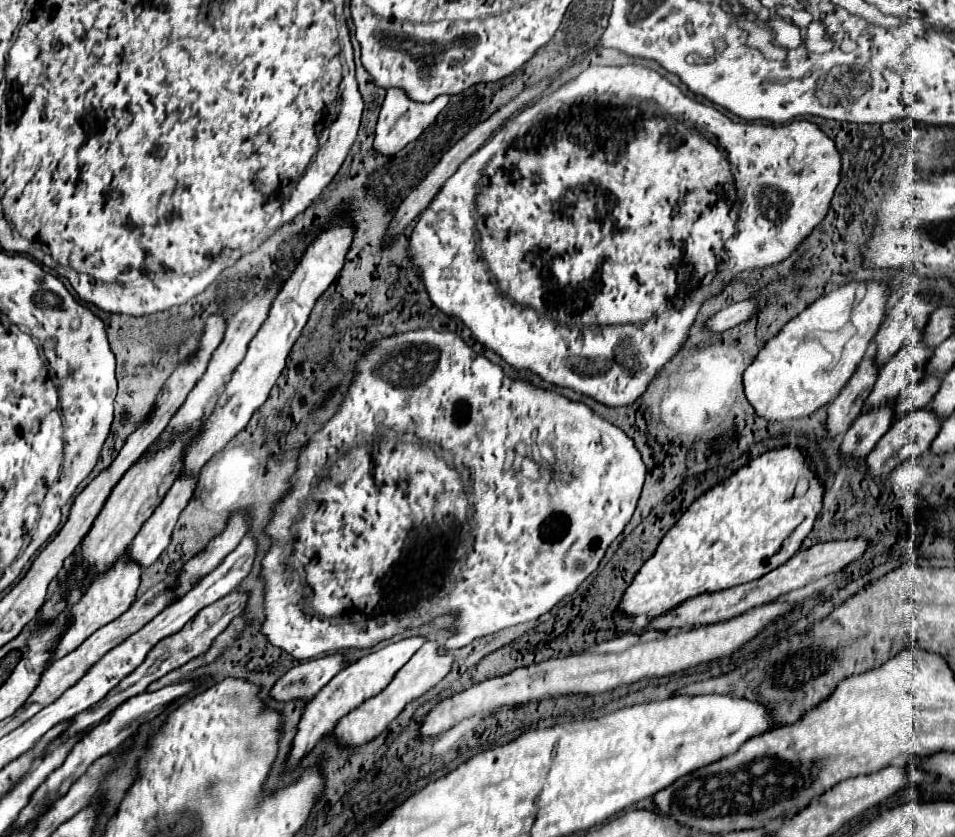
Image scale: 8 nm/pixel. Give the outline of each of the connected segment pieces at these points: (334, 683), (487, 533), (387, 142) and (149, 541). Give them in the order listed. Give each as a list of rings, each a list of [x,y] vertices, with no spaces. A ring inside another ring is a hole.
[[[407,638],[395,644],[389,644],[381,650],[375,650],[371,654],[365,654],[361,660],[357,660],[355,664],[347,666],[345,670],[341,670],[335,678],[331,678],[331,682],[327,686],[323,686],[323,690],[307,704],[301,722],[299,722],[299,732],[293,740],[293,750],[291,750],[291,758],[289,758],[289,766],[295,766],[295,762],[305,756],[315,744],[317,740],[327,734],[331,728],[337,726],[337,722],[349,714],[353,708],[357,708],[359,704],[363,704],[367,698],[379,694],[397,674],[397,670],[423,646],[423,638]]]
[[[431,328],[413,330],[413,332],[395,334],[391,338],[379,338],[379,342],[371,342],[371,346],[365,348],[363,356],[355,364],[349,390],[347,390],[343,402],[339,404],[337,412],[333,414],[331,420],[325,422],[325,426],[319,432],[313,434],[313,444],[311,444],[311,438],[309,438],[307,444],[301,448],[299,456],[297,456],[297,470],[295,470],[295,476],[293,476],[293,488],[285,498],[279,500],[279,504],[275,504],[273,516],[271,516],[267,528],[265,528],[265,534],[271,538],[271,548],[265,554],[265,558],[261,560],[261,574],[259,574],[261,580],[265,582],[265,590],[263,590],[265,592],[265,602],[263,602],[265,620],[261,624],[261,634],[275,648],[287,652],[289,656],[293,656],[297,660],[311,660],[311,658],[317,658],[317,656],[323,656],[323,654],[333,654],[333,652],[349,650],[349,648],[371,650],[379,642],[389,640],[395,634],[403,634],[411,626],[421,628],[421,624],[431,622],[435,616],[455,614],[453,626],[447,628],[451,632],[451,638],[445,638],[445,644],[443,644],[443,650],[449,652],[449,650],[469,646],[477,638],[495,634],[499,630],[517,626],[517,624],[523,624],[523,622],[529,622],[529,620],[537,620],[539,616],[551,612],[565,596],[575,594],[579,584],[599,568],[599,562],[603,560],[611,542],[629,524],[629,520],[635,512],[637,500],[641,496],[645,470],[647,470],[643,460],[641,460],[641,454],[639,454],[635,442],[621,428],[617,428],[617,426],[609,424],[607,420],[599,418],[583,402],[571,402],[571,400],[567,400],[559,394],[553,394],[553,392],[543,390],[543,388],[535,388],[527,382],[523,382],[523,390],[511,390],[513,384],[521,386],[521,382],[509,380],[509,376],[505,376],[499,366],[491,364],[485,356],[473,352],[457,334],[451,334],[451,332],[437,332],[437,330],[431,330]],[[535,430],[539,432],[537,446],[545,452],[551,452],[549,470],[555,474],[553,476],[553,482],[557,484],[555,500],[553,500],[553,492],[541,490],[541,482],[529,482],[523,476],[520,469],[517,468],[519,462],[514,462],[513,468],[509,468],[507,472],[503,470],[505,450],[515,448],[519,440],[525,440],[527,457],[530,458],[528,456],[528,444],[533,442],[533,432]],[[377,432],[391,434],[391,436],[402,434],[403,437],[411,440],[421,440],[421,444],[415,444],[415,442],[409,442],[409,440],[403,440],[403,438],[395,438],[395,440],[387,440],[387,448],[381,450],[381,444],[375,442]],[[356,443],[363,446],[365,454],[371,448],[371,458],[369,460],[367,460],[367,456],[363,456],[365,458],[365,462],[363,462],[359,452],[351,454],[351,450]],[[433,444],[439,444],[441,448],[451,452],[453,462],[449,464],[445,460],[445,456],[441,454],[441,450]],[[319,462],[325,464],[325,468],[327,468],[325,476],[327,478],[319,478]],[[457,469],[467,469],[471,472],[473,486],[469,490],[467,490],[465,480]],[[271,558],[279,560],[283,566],[281,568],[271,568],[271,562],[269,562]]]
[[[387,90],[385,102],[381,106],[381,114],[379,114],[379,122],[377,122],[377,136],[375,136],[375,150],[385,154],[385,156],[393,156],[397,154],[401,148],[405,148],[409,142],[413,142],[415,138],[419,138],[423,134],[423,130],[437,118],[437,114],[449,104],[451,98],[447,96],[439,96],[435,98],[435,102],[429,104],[421,104],[421,102],[411,102],[407,98],[407,94],[403,94],[401,90]]]
[[[177,478],[165,494],[163,502],[157,506],[155,514],[151,514],[151,518],[143,524],[143,530],[139,530],[135,536],[135,542],[131,544],[131,558],[137,560],[143,568],[151,566],[169,546],[173,526],[183,508],[193,498],[195,482],[197,478]]]

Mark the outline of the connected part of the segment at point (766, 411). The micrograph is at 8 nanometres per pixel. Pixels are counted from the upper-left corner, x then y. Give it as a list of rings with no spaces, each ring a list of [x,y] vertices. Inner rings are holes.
[[[849,282],[847,286],[829,292],[825,298],[815,300],[791,322],[787,322],[783,330],[763,346],[753,364],[743,374],[745,396],[755,412],[769,422],[785,422],[811,416],[819,408],[831,404],[859,366],[867,346],[883,322],[885,304],[885,286],[877,282]],[[847,328],[853,330],[853,336],[837,354],[829,352],[813,334],[813,330]]]

